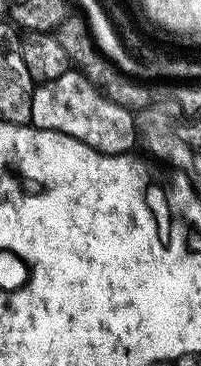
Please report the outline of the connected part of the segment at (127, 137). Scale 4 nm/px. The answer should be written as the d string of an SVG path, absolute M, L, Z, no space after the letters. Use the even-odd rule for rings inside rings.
M79 71L42 81L34 88L31 124L37 129L71 135L71 139L79 139L79 143L87 143L87 147L107 155L133 153L133 144L136 146L139 141L137 117L130 110L119 107L119 103L107 99L107 95L99 92Z

